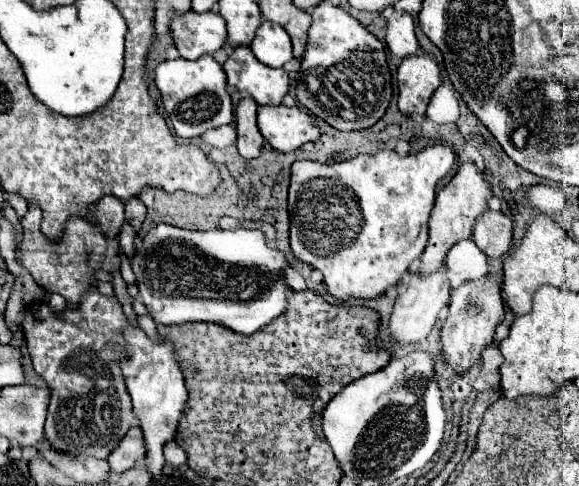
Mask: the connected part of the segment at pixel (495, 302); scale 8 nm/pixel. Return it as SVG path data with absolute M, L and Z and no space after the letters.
M488 276L466 282L460 288L452 290L450 298L450 316L446 318L440 330L442 354L448 366L456 372L466 372L470 366L480 362L482 350L494 342L494 330L504 320L504 302L502 302L502 288L492 282Z

